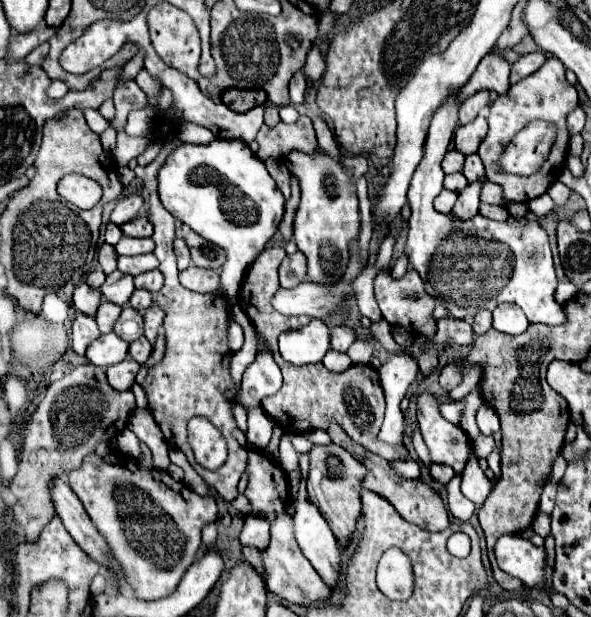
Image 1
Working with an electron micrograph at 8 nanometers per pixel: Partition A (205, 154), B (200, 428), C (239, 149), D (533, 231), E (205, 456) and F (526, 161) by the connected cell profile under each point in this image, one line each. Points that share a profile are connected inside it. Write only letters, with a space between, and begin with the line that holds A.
A C
B E
D
F

